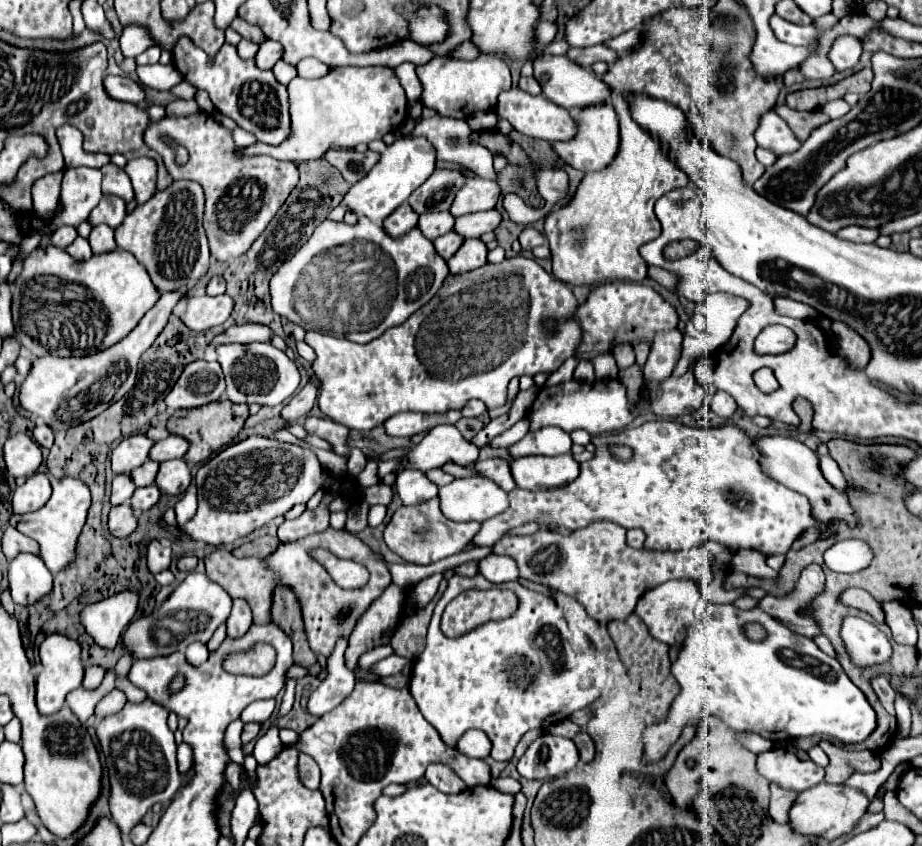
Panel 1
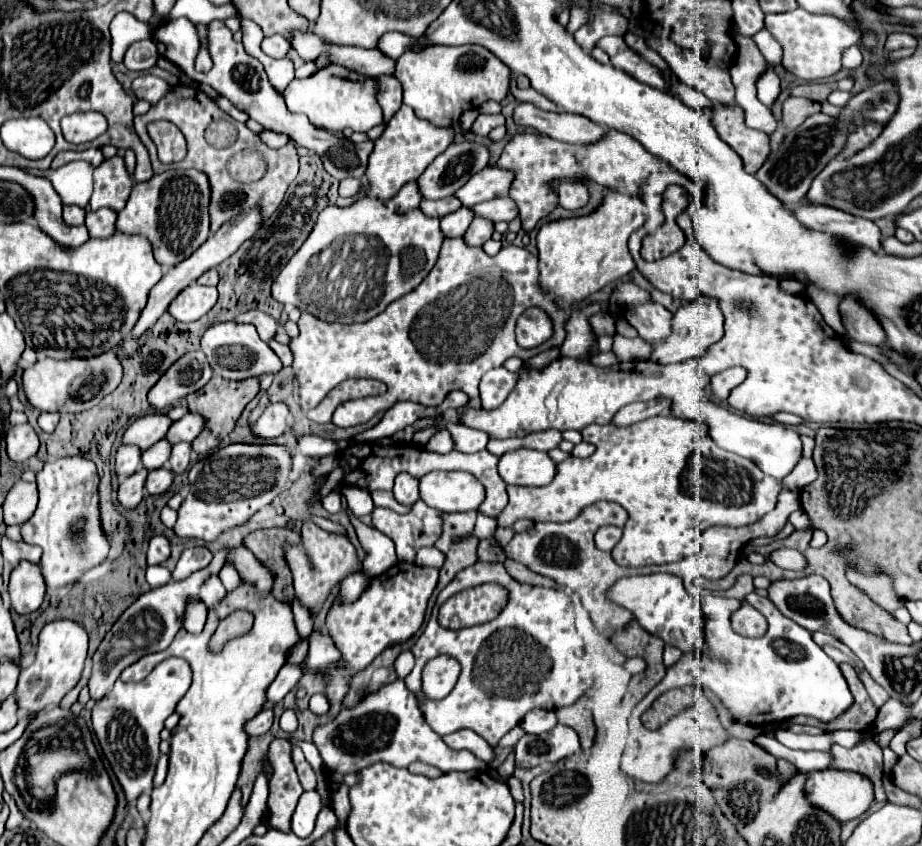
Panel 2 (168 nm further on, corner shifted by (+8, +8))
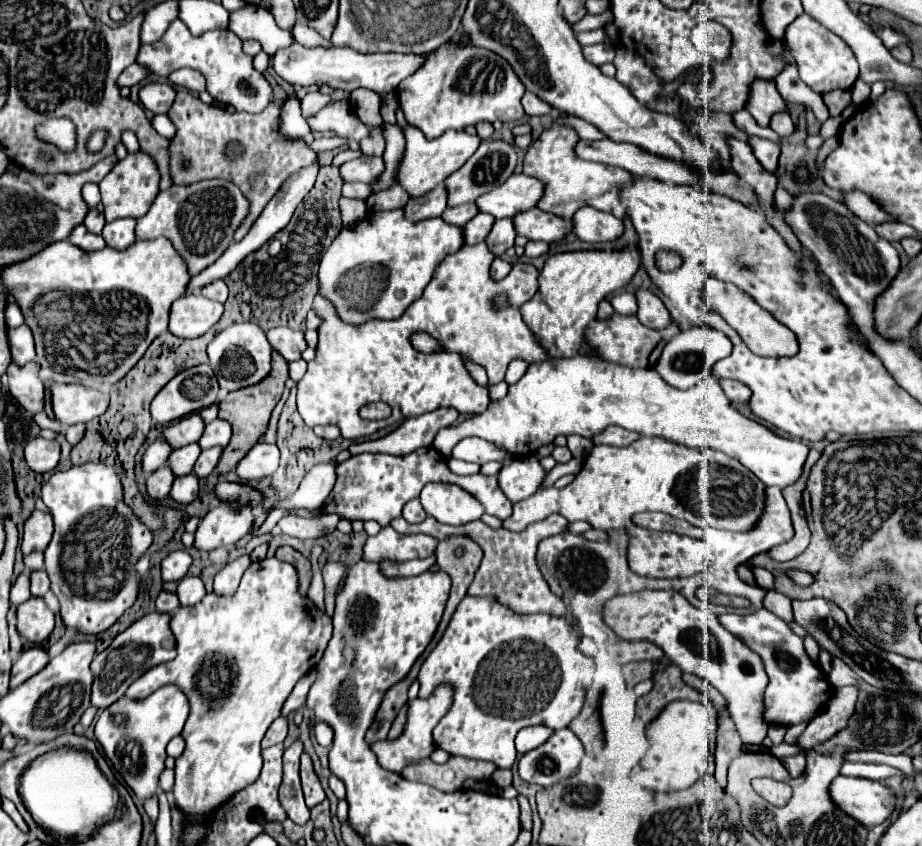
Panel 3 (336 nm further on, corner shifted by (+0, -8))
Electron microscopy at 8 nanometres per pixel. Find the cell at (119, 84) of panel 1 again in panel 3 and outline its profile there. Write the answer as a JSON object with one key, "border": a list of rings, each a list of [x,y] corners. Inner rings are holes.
{"border":[[[151,82],[151,84],[145,84],[141,88],[139,100],[153,114],[167,114],[171,104],[173,104],[173,100],[175,100],[175,90],[169,84]]]}

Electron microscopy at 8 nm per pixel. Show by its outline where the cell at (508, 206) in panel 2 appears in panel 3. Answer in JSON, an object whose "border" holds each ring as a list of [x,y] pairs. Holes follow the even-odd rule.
{"border":[[[531,208],[527,212],[519,212],[511,218],[515,232],[519,236],[525,236],[527,240],[543,240],[543,242],[555,242],[561,240],[571,230],[571,220],[559,220],[557,216],[551,216],[547,212],[541,212],[539,208]]]}

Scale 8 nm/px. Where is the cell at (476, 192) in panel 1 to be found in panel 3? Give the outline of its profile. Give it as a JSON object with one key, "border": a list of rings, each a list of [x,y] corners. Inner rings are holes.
{"border":[[[511,174],[501,186],[479,196],[479,212],[491,214],[493,218],[511,218],[519,212],[531,210],[539,196],[543,194],[543,184],[537,178],[525,174]]]}

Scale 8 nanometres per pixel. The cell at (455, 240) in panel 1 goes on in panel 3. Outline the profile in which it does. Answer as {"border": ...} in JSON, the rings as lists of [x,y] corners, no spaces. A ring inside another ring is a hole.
{"border":[[[479,212],[467,226],[463,226],[465,244],[467,244],[467,246],[473,246],[473,244],[477,244],[477,242],[483,242],[485,236],[489,234],[493,222],[495,222],[493,216],[487,216],[487,214]]]}

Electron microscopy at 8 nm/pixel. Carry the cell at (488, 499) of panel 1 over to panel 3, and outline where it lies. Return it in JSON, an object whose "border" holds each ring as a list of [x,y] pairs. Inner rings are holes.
{"border":[[[427,484],[419,498],[429,516],[451,526],[469,524],[485,514],[483,504],[475,496],[453,484]]]}

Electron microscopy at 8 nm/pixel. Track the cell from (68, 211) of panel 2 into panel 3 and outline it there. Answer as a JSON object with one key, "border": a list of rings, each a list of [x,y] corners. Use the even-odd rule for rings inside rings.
{"border":[[[97,208],[89,210],[87,216],[85,216],[85,220],[83,220],[83,224],[85,224],[85,228],[87,228],[89,232],[101,234],[101,230],[103,230],[103,226],[105,226],[105,220],[103,220],[101,210],[97,210]]]}

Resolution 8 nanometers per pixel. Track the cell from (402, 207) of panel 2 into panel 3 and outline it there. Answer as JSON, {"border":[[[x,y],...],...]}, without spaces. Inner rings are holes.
{"border":[[[439,184],[439,188],[427,192],[427,196],[423,196],[417,204],[415,204],[415,214],[413,218],[419,220],[427,220],[427,218],[435,218],[441,216],[443,210],[447,208],[447,194],[445,194],[445,186]]]}

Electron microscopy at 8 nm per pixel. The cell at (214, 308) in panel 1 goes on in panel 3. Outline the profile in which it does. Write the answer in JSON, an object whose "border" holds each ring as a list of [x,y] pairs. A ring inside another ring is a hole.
{"border":[[[201,294],[183,296],[171,306],[169,330],[179,338],[203,336],[223,314],[223,304],[207,300]]]}

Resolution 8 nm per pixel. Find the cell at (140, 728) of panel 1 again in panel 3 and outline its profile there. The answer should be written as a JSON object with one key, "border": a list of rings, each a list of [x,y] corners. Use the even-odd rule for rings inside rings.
{"border":[[[167,684],[145,700],[123,696],[101,712],[95,724],[95,738],[103,746],[113,768],[123,776],[139,800],[153,798],[159,792],[159,774],[163,772],[167,758],[165,748],[171,738],[181,734],[189,710],[191,706],[185,692],[175,684]]]}

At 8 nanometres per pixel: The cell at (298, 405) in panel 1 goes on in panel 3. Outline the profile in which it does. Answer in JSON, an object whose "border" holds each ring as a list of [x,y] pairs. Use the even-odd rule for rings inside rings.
{"border":[[[257,442],[247,456],[241,458],[237,466],[237,474],[243,482],[251,482],[263,476],[271,476],[279,466],[279,448],[277,444]]]}

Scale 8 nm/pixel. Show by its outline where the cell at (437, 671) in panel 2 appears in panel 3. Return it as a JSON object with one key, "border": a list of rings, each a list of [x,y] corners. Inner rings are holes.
{"border":[[[439,684],[435,688],[435,692],[427,698],[427,700],[409,700],[409,710],[407,710],[407,722],[405,722],[405,728],[401,732],[399,738],[395,740],[379,740],[379,742],[373,742],[371,744],[371,750],[375,750],[375,756],[377,760],[383,760],[383,768],[385,770],[391,770],[391,772],[397,772],[401,774],[405,766],[409,764],[417,764],[425,758],[429,758],[435,750],[435,744],[433,744],[433,728],[439,724],[439,720],[447,714],[447,710],[451,708],[453,704],[453,686],[451,684]]]}

